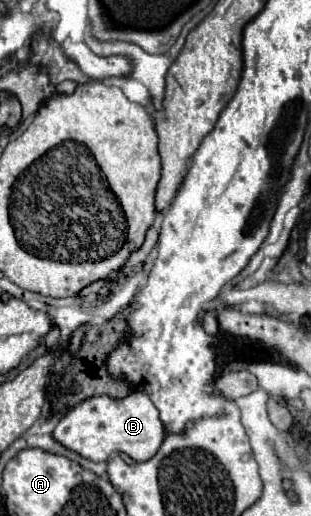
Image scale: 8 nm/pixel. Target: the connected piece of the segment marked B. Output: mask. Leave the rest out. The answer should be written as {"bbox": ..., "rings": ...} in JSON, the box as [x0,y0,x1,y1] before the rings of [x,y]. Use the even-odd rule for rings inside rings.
{"bbox":[53,390,165,462],"rings":[[[141,390],[131,392],[123,400],[113,400],[111,396],[93,396],[83,400],[77,408],[69,410],[53,430],[53,438],[59,444],[91,462],[105,462],[115,452],[125,452],[135,462],[145,462],[159,450],[163,436],[165,430],[159,420],[159,412]]]}

